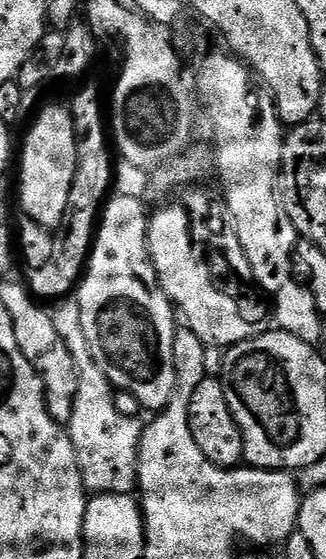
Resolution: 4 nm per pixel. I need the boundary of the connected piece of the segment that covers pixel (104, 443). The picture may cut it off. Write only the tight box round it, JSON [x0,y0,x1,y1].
[50,296,141,495]

